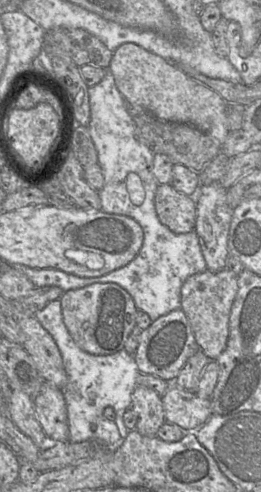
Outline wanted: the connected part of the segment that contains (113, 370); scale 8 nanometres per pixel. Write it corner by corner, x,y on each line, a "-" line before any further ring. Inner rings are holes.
60,299
48,303
35,313
35,317
53,337
62,355
67,383
61,391
67,407
69,441
82,442
96,438
109,447
118,447
129,432
123,415
131,408
132,393
138,385
139,370
134,357
124,349
111,355
93,355
82,350
64,324
-
106,407
114,409
114,420
104,417

